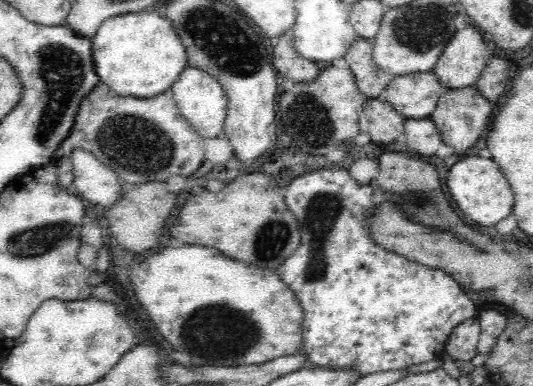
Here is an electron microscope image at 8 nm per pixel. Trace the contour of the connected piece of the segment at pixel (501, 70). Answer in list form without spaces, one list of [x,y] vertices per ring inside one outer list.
[[[492,56],[487,60],[474,85],[479,88],[480,94],[494,105],[499,97],[503,97],[511,73],[511,66],[506,60]]]

